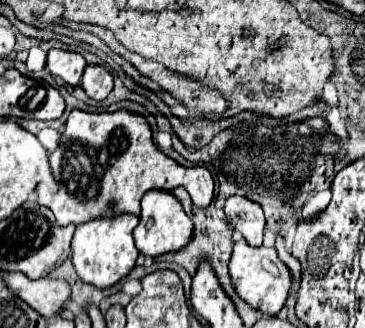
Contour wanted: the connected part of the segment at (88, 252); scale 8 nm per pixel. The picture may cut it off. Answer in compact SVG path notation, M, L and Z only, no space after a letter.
M118 214L114 218L94 218L76 226L72 240L72 264L76 274L96 288L108 288L122 280L136 264L138 248L134 246L132 232L138 224L138 218L132 214Z

